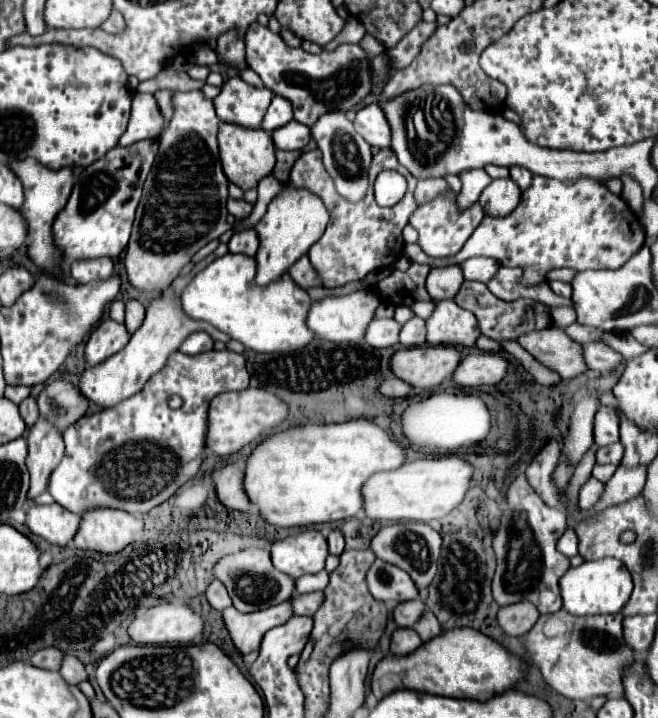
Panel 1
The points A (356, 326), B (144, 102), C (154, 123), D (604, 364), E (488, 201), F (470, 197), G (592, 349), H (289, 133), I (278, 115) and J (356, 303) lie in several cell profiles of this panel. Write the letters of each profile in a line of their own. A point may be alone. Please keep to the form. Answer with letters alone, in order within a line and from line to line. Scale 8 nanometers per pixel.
A J
B C
D G
E
F
H
I

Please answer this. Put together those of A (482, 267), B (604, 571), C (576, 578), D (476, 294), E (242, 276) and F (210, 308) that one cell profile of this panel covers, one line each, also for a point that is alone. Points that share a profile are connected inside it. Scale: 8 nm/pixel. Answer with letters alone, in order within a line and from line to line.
A
B C
D
E F

